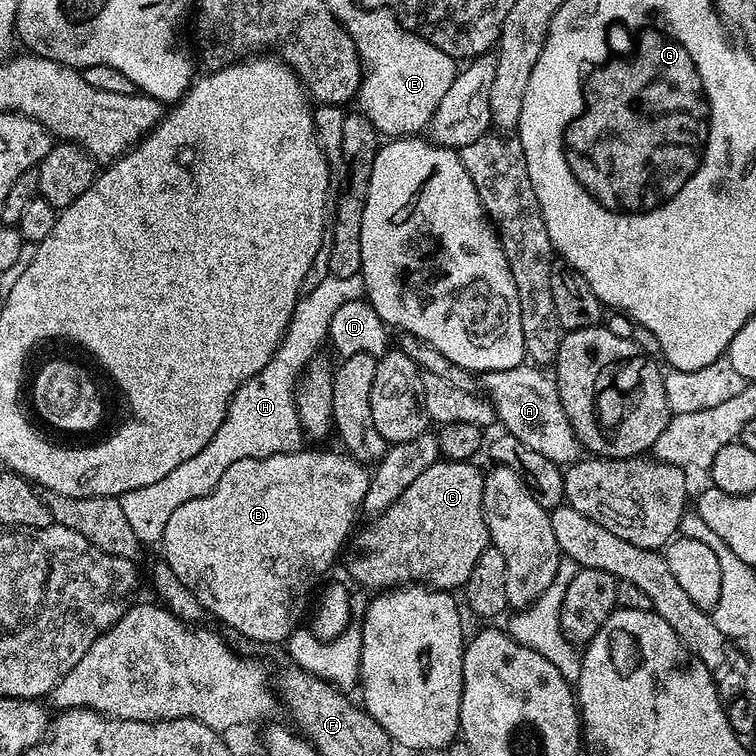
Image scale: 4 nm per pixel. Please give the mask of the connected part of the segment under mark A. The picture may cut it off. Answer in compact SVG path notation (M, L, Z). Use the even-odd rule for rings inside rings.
M525 362L510 370L483 373L479 377L479 387L491 401L499 427L504 427L501 429L507 435L518 438L522 446L550 458L555 464L567 466L581 459L580 440L574 434L566 412L562 410L555 379L544 372L547 371Z

